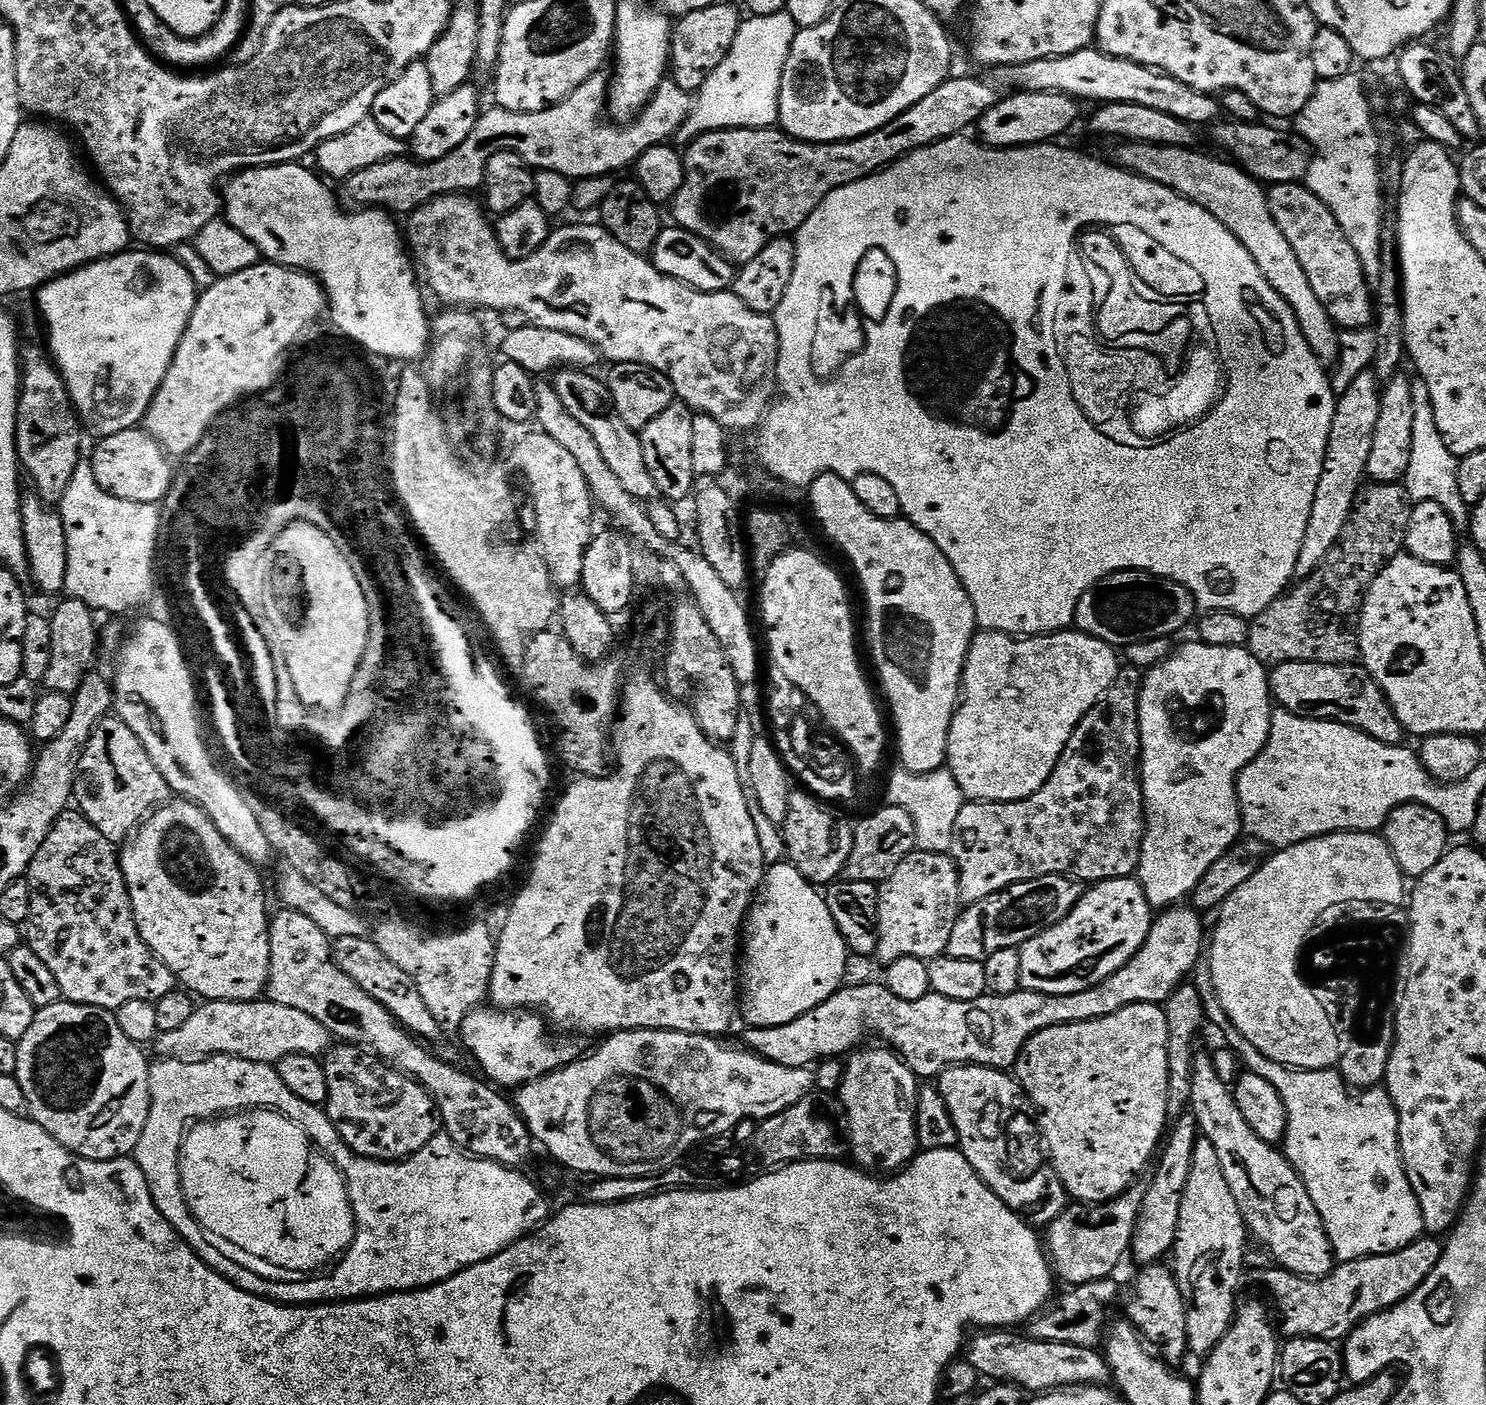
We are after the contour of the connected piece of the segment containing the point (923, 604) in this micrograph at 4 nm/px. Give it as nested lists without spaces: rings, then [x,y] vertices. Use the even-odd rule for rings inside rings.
[[[833,472],[822,473],[808,485],[806,495],[808,495],[809,502],[812,503],[812,512],[816,515],[817,522],[824,527],[825,534],[848,555],[848,560],[852,563],[852,568],[856,571],[861,586],[864,587],[864,600],[868,603],[868,640],[872,643],[872,660],[876,663],[876,672],[880,675],[880,684],[884,687],[885,694],[888,695],[889,706],[892,707],[892,720],[896,723],[896,740],[900,743],[899,763],[911,772],[933,772],[945,767],[948,758],[950,726],[956,713],[957,703],[962,696],[964,663],[972,645],[972,638],[978,631],[974,602],[970,602],[970,594],[966,594],[954,566],[950,566],[950,562],[946,558],[946,554],[942,554],[942,550],[938,550],[938,546],[934,546],[934,542],[929,536],[922,530],[915,528],[907,518],[887,520],[886,518],[878,518],[878,514],[870,514],[870,510],[866,510],[866,506],[862,506],[862,502],[858,502],[858,497],[854,495],[851,483],[843,480],[841,476],[835,476]]]

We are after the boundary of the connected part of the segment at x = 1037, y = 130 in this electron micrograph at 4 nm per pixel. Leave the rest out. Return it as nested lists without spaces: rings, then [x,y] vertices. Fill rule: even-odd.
[[[1018,92],[1005,95],[986,114],[982,114],[978,125],[979,139],[990,148],[1027,148],[1033,144],[1047,144],[1059,141],[1063,132],[1068,132],[1076,124],[1080,116],[1081,101],[1074,96],[1067,96],[1061,92]]]

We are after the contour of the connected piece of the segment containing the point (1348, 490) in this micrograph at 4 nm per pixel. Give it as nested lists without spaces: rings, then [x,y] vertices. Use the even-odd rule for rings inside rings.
[[[1375,371],[1358,374],[1346,390],[1337,396],[1336,409],[1332,411],[1330,438],[1326,442],[1326,458],[1322,462],[1322,478],[1318,478],[1318,490],[1314,490],[1314,506],[1310,506],[1310,522],[1306,522],[1306,535],[1302,537],[1302,550],[1298,550],[1296,563],[1297,581],[1305,580],[1334,550],[1344,536],[1346,522],[1356,505],[1356,496],[1366,480],[1370,450],[1374,450],[1374,430],[1378,430],[1378,410],[1382,382]]]

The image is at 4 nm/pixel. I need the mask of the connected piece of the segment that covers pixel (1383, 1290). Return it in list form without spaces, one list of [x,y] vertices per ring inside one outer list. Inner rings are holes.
[[[1425,1234],[1397,1252],[1381,1256],[1367,1256],[1337,1263],[1329,1276],[1312,1280],[1272,1266],[1260,1276],[1260,1284],[1272,1295],[1274,1312],[1280,1315],[1278,1328],[1285,1337],[1309,1336],[1319,1340],[1343,1341],[1367,1316],[1373,1316],[1402,1302],[1438,1266],[1444,1253],[1444,1244],[1437,1237]],[[1276,1303],[1276,1308],[1275,1304]]]

